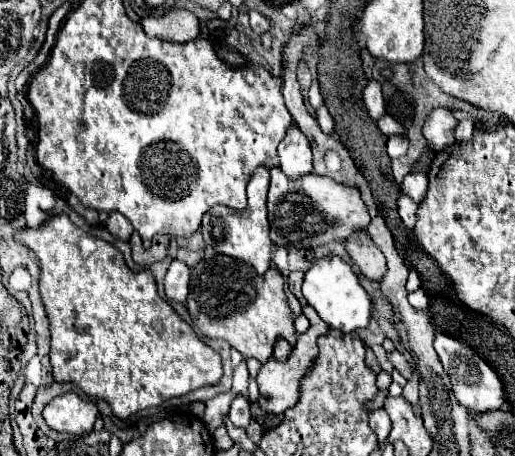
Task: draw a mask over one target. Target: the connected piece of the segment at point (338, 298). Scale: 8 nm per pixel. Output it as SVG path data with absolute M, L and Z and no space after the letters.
M326 255L326 257L318 259L306 271L302 293L304 293L306 301L318 311L320 319L326 321L330 327L342 329L346 333L354 333L354 331L366 327L370 321L372 301L370 301L366 289L360 285L360 279L354 273L354 269L346 261L342 261L338 255Z

